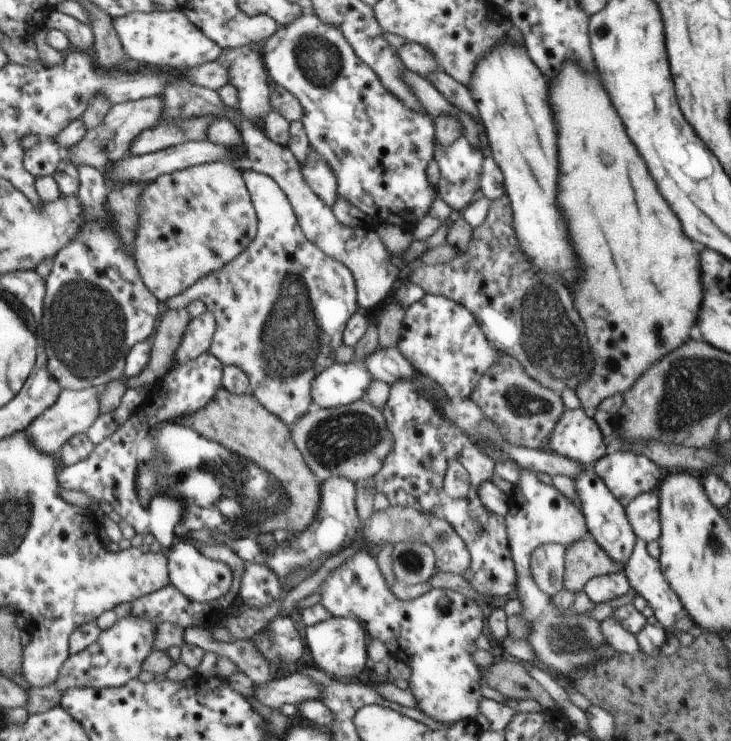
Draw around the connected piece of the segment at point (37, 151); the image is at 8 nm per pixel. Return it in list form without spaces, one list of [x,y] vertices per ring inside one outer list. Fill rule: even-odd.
[[[42,140],[38,146],[34,148],[27,148],[25,150],[24,166],[27,170],[31,172],[36,178],[47,177],[48,175],[53,176],[58,168],[58,163],[63,160],[62,148],[60,148],[59,143],[55,140]]]

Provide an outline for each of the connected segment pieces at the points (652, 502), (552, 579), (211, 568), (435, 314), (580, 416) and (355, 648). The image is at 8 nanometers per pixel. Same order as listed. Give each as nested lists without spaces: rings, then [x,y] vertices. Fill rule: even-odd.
[[[657,490],[639,494],[625,506],[625,511],[638,539],[647,543],[659,540],[661,524]]]
[[[560,543],[537,546],[531,554],[531,575],[541,592],[549,597],[565,588],[565,550]]]
[[[184,539],[176,540],[170,547],[166,559],[168,559],[170,584],[174,585],[190,601],[203,603],[204,601],[219,599],[230,590],[230,587],[237,583],[237,578],[228,564],[214,559],[202,558],[195,542],[186,542]]]
[[[426,294],[423,300],[407,308],[401,338],[396,346],[411,362],[414,370],[437,382],[452,400],[468,399],[484,372],[492,366],[495,358],[502,354],[486,338],[477,318],[463,304],[459,305],[448,297],[432,294]]]
[[[578,407],[565,409],[549,436],[549,448],[560,456],[594,465],[608,451],[600,427],[590,413]]]
[[[330,616],[324,622],[306,627],[306,644],[319,669],[337,680],[357,680],[358,675],[369,665],[367,653],[368,633],[354,619]]]

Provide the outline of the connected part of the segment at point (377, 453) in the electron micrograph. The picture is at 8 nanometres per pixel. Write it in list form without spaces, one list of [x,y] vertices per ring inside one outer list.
[[[366,398],[331,409],[310,408],[296,419],[291,437],[310,470],[320,480],[344,477],[356,484],[375,476],[393,443],[383,412]]]

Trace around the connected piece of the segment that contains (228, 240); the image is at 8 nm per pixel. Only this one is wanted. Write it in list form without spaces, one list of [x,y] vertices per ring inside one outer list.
[[[214,161],[163,174],[149,182],[139,196],[139,216],[133,244],[140,276],[160,302],[180,294],[200,277],[236,258],[257,235],[258,219],[243,174],[228,163]]]

